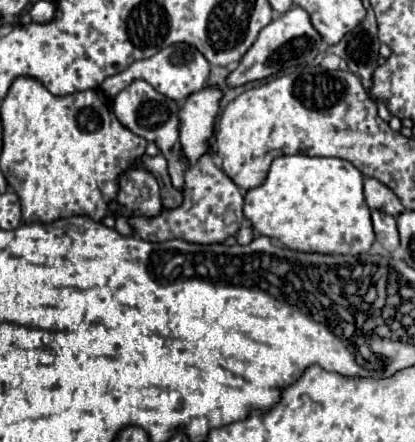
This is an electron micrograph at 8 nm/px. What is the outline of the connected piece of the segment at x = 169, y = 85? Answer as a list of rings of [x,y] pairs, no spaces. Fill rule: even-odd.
[[[176,44],[176,46],[168,46],[168,48],[160,50],[160,52],[156,52],[150,58],[142,58],[142,60],[132,62],[126,70],[106,78],[100,88],[110,98],[114,98],[132,80],[148,80],[148,84],[152,84],[152,88],[156,88],[160,94],[164,94],[164,96],[168,96],[172,100],[182,100],[182,98],[202,90],[206,86],[206,82],[208,82],[208,74],[210,74],[210,64],[208,64],[208,60],[204,58],[202,52],[198,52],[194,46],[188,46],[188,44]]]

